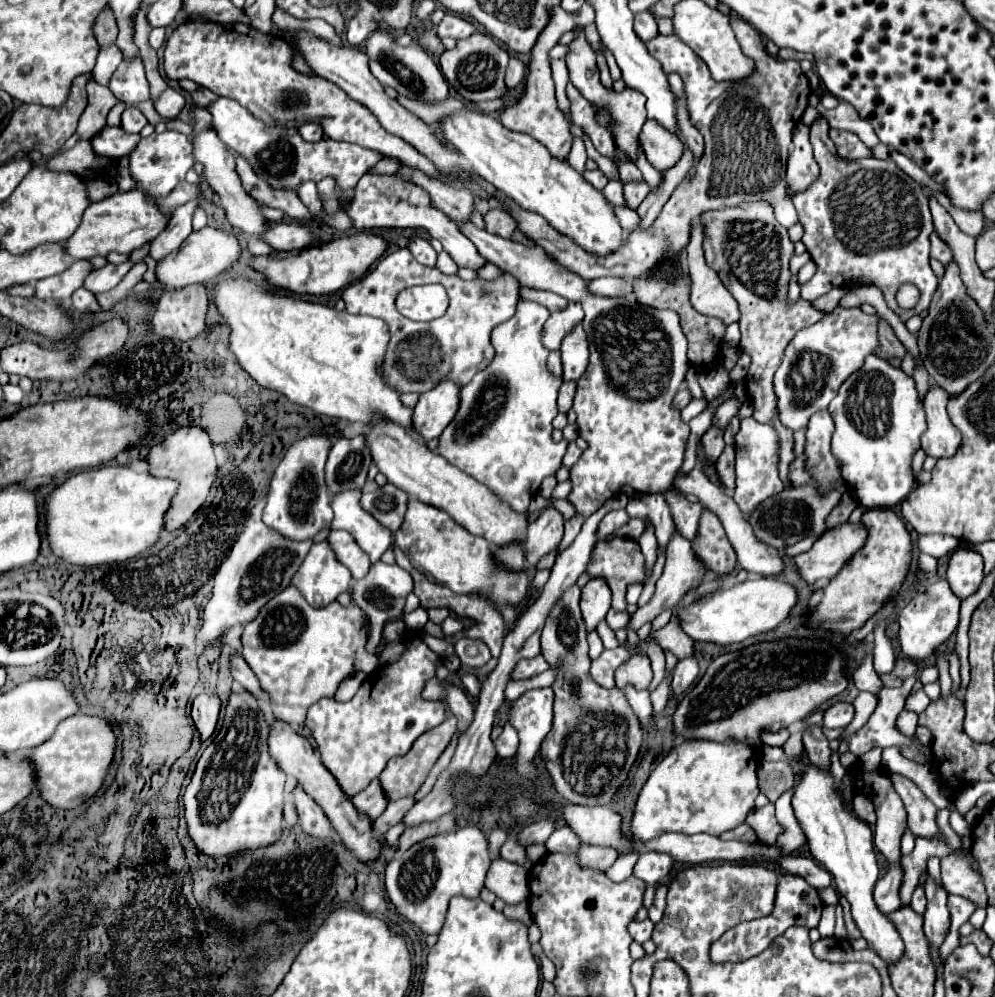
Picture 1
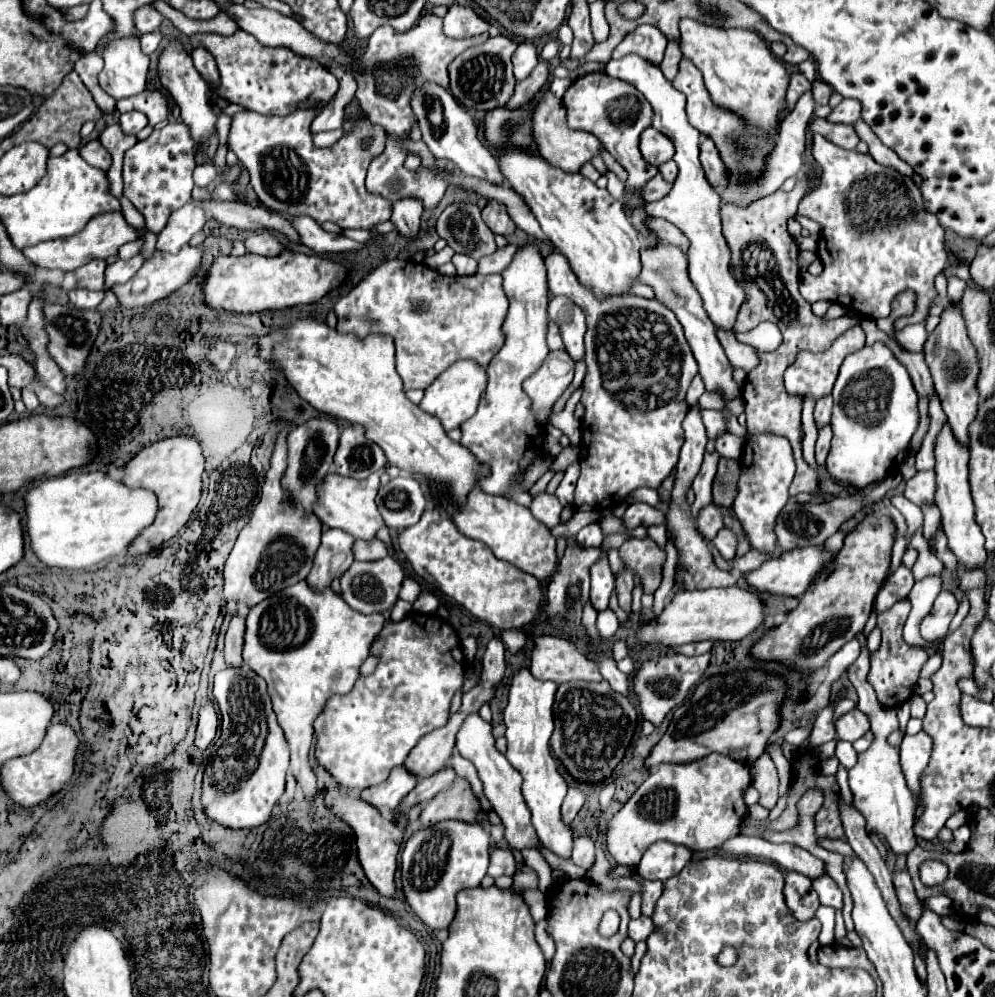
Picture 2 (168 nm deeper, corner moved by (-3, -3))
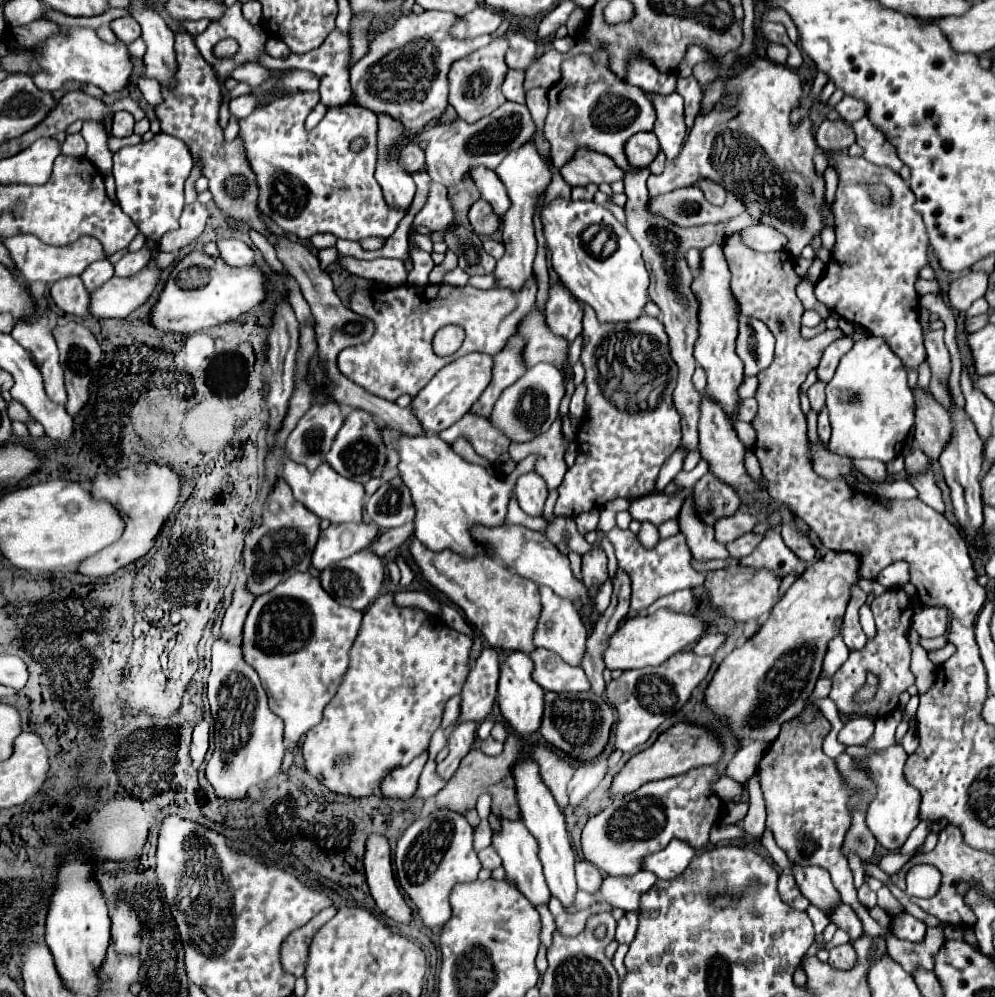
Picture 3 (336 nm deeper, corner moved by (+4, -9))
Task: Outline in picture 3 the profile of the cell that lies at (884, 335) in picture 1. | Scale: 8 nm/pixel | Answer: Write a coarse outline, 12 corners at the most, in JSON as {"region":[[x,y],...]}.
{"region":[[920,388],[916,442],[938,462],[952,436],[950,414]]}

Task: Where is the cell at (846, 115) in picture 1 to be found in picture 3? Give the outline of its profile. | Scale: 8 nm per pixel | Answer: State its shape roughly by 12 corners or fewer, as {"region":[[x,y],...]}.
{"region":[[844,96],[836,112],[848,122],[866,116],[868,106]]}

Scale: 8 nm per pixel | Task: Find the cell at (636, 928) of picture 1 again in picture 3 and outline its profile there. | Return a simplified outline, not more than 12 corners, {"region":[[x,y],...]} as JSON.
{"region":[[638,912],[618,920],[616,940],[630,944],[638,928]]}

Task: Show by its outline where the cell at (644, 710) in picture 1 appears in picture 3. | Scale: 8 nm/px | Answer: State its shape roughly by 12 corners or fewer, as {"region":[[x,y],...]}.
{"region":[[538,586],[538,648],[580,666],[586,628],[568,600]]}

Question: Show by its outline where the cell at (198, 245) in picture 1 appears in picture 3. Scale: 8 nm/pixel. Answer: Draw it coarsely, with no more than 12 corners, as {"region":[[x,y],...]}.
{"region":[[154,260],[90,292],[88,312],[124,318],[154,292]]}

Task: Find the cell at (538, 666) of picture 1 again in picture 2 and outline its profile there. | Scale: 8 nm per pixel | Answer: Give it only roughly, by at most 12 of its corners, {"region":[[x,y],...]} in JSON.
{"region":[[539,636],[531,674],[557,684],[601,682],[589,662],[563,636]]}

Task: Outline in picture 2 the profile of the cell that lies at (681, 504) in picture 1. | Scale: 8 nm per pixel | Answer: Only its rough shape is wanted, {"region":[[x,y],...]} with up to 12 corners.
{"region":[[711,504],[699,512],[697,530],[713,540],[723,528],[723,508]]}

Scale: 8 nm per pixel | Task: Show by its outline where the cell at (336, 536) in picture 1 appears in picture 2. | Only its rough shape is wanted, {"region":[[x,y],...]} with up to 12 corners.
{"region":[[357,540],[353,546],[355,560],[381,560],[387,548],[381,540]]}

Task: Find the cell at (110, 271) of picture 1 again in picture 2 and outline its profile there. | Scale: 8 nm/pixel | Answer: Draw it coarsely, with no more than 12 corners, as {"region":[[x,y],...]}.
{"region":[[141,254],[117,260],[105,270],[105,290],[131,280],[141,266]]}

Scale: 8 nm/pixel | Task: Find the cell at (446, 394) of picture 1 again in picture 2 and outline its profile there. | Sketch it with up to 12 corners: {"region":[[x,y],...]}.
{"region":[[459,360],[427,390],[421,410],[445,432],[477,410],[487,384],[475,360]]}

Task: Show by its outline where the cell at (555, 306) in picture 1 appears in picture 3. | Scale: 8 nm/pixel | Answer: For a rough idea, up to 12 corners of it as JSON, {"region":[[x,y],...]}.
{"region":[[564,284],[548,292],[554,334],[572,342],[582,332],[584,304]]}

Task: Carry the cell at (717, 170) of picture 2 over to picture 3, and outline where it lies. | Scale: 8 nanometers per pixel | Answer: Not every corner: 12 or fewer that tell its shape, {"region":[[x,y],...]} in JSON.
{"region":[[708,180],[698,186],[710,204],[722,206],[726,192]]}

